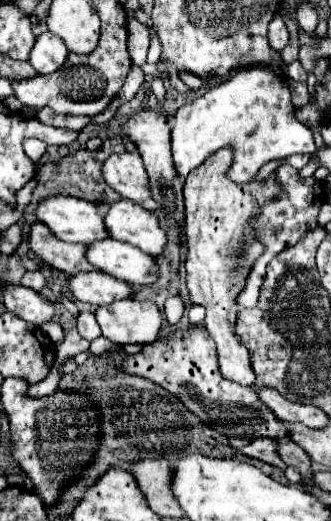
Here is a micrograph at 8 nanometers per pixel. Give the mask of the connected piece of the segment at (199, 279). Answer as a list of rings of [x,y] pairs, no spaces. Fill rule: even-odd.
[[[219,149],[201,167],[191,171],[191,175],[185,181],[185,269],[191,305],[203,305],[207,309],[203,327],[217,345],[219,371],[223,379],[251,387],[255,383],[255,373],[249,363],[249,353],[247,347],[243,347],[239,337],[235,335],[235,319],[239,309],[235,305],[235,295],[241,291],[251,265],[263,253],[263,245],[257,237],[253,237],[249,225],[257,219],[257,213],[261,211],[263,203],[271,199],[271,195],[275,195],[281,187],[271,177],[265,181],[253,179],[249,183],[233,183],[225,175],[231,167],[231,161],[231,151]]]

